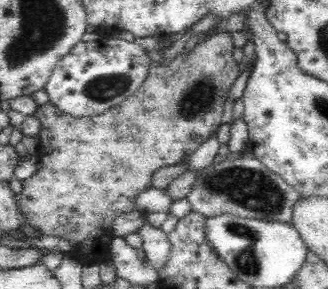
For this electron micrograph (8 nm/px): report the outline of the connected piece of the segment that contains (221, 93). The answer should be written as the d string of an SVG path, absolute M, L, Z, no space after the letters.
M215 31L209 34L206 38L199 41L195 45L194 50L189 55L184 53L173 60L172 62L166 62L162 65L155 62L148 69L147 79L143 81L143 85L133 94L129 99L125 99L123 103L120 103L118 107L111 107L111 110L104 112L102 115L97 115L92 119L75 118L73 116L64 115L63 112L55 108L55 105L51 103L44 104L42 107L36 109L34 116L39 118L41 122L41 132L39 135L38 147L41 147L43 151L37 151L37 156L40 159L41 165L39 169L31 175L29 180L23 180L21 182L21 194L20 194L20 212L27 214L28 221L31 227L43 237L57 237L57 239L63 239L71 244L72 250L78 256L79 259L90 263L101 264L103 260L110 258L109 245L111 239L113 239L113 221L125 213L135 213L137 211L137 197L151 189L153 187L153 173L161 167L167 167L168 165L175 165L179 162L185 162L188 158L195 153L196 149L209 138L209 135L213 133L217 126L221 125L223 114L225 113L225 107L227 107L226 97L228 91L233 87L237 77L239 77L238 64L233 60L233 49L235 45L233 43L232 34L225 31Z

